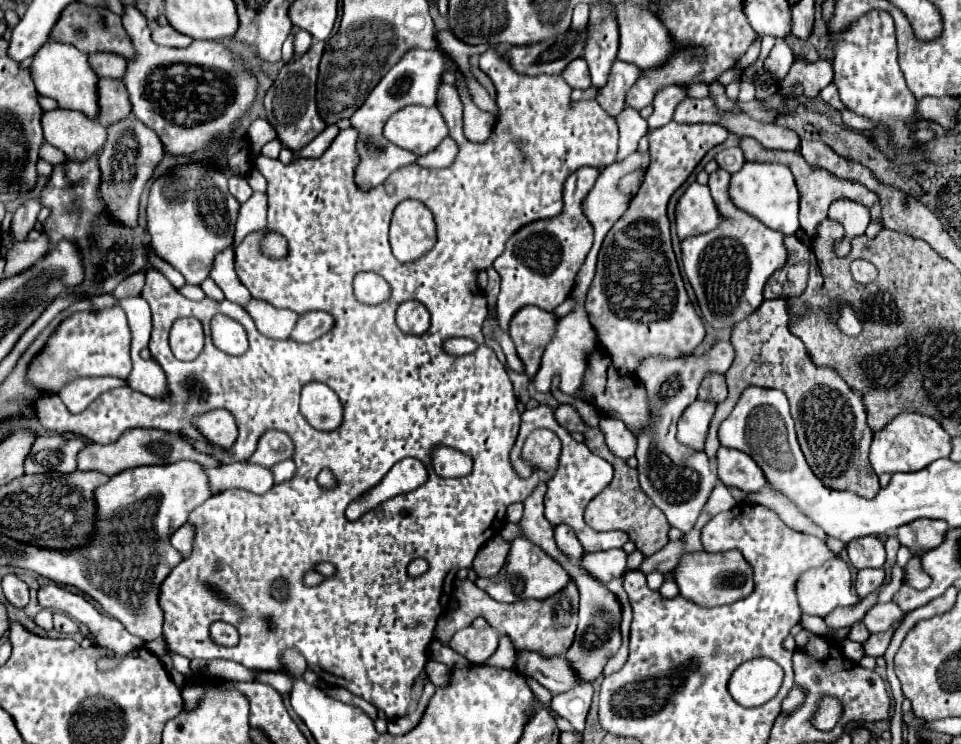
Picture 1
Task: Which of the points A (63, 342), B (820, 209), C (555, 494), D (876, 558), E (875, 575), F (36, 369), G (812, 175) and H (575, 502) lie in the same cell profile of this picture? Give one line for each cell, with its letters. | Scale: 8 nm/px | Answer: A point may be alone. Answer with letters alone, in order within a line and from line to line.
A F
B G
C H
D
E

